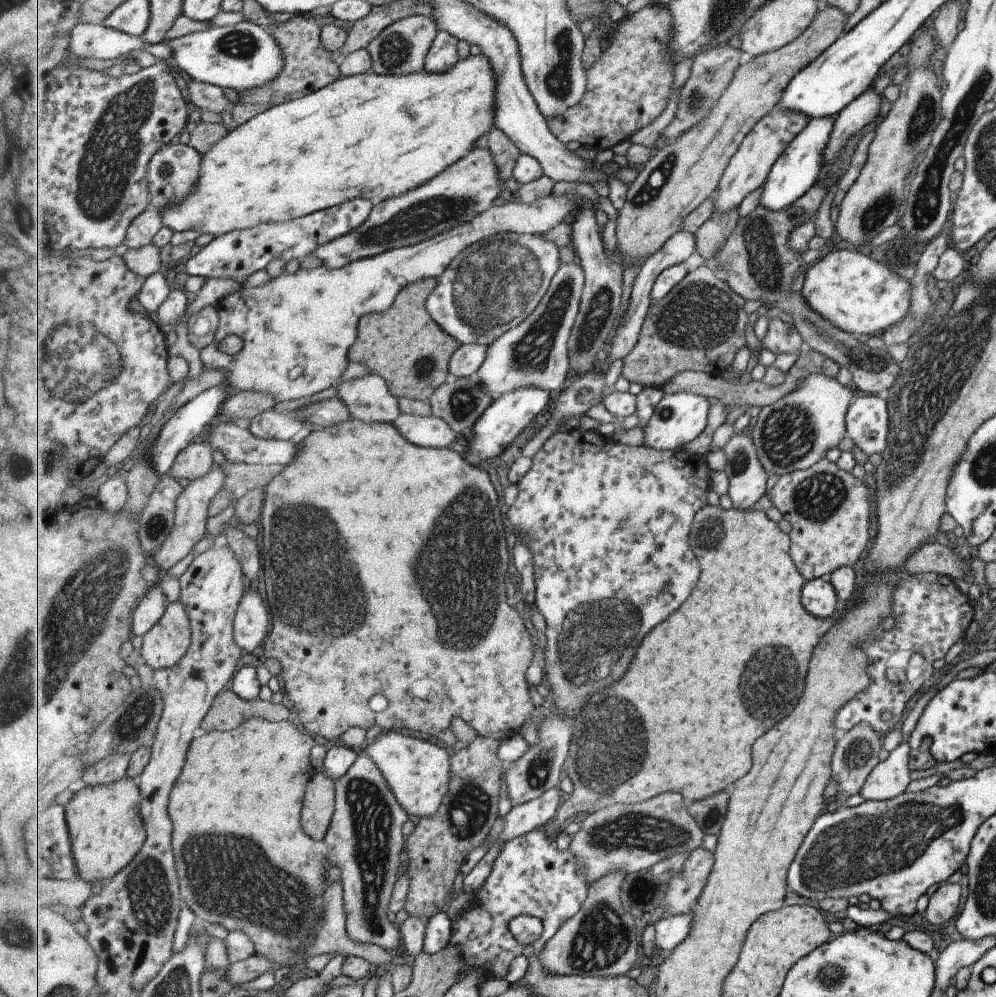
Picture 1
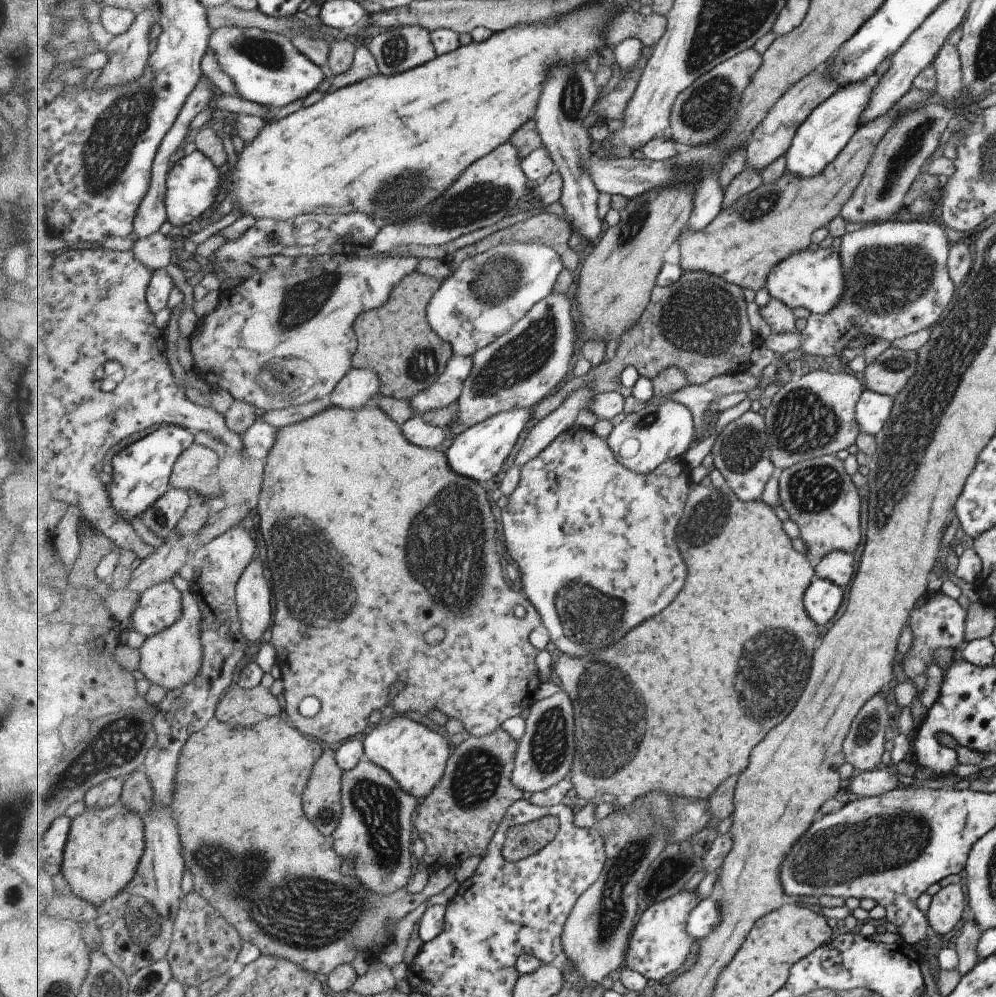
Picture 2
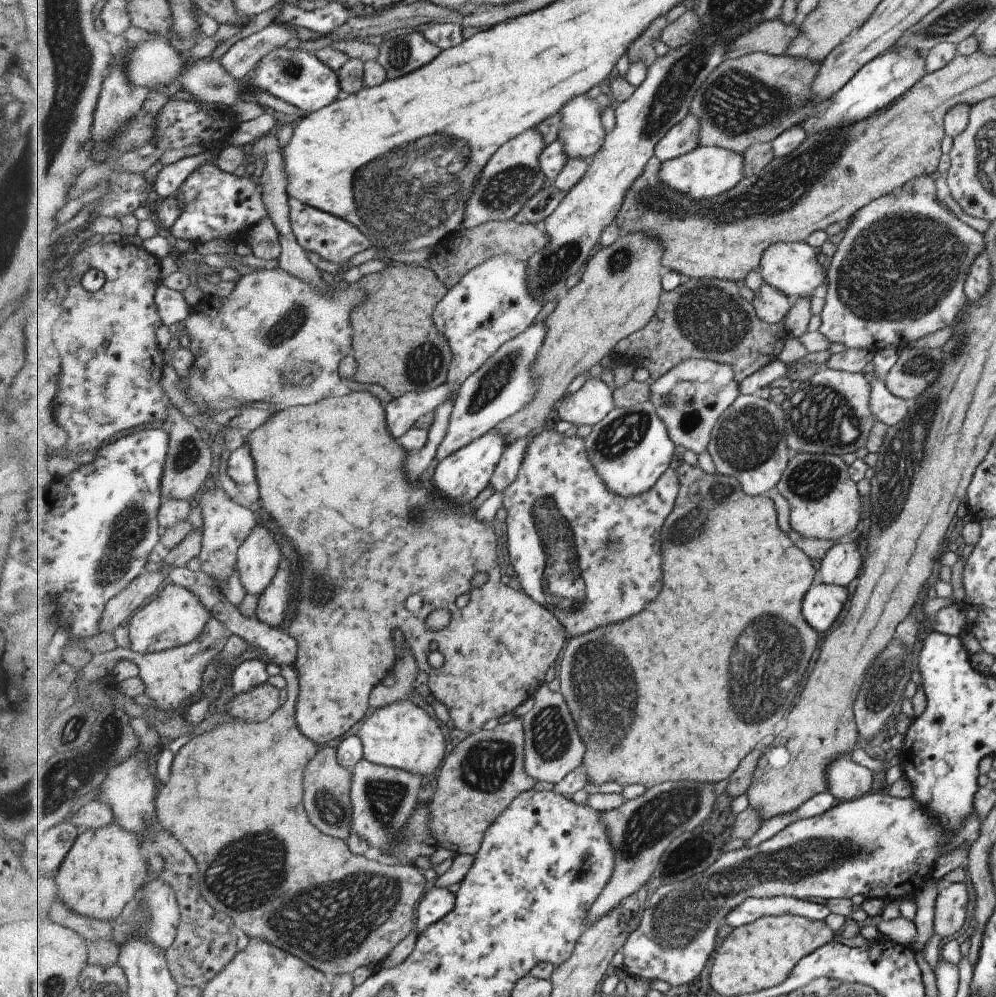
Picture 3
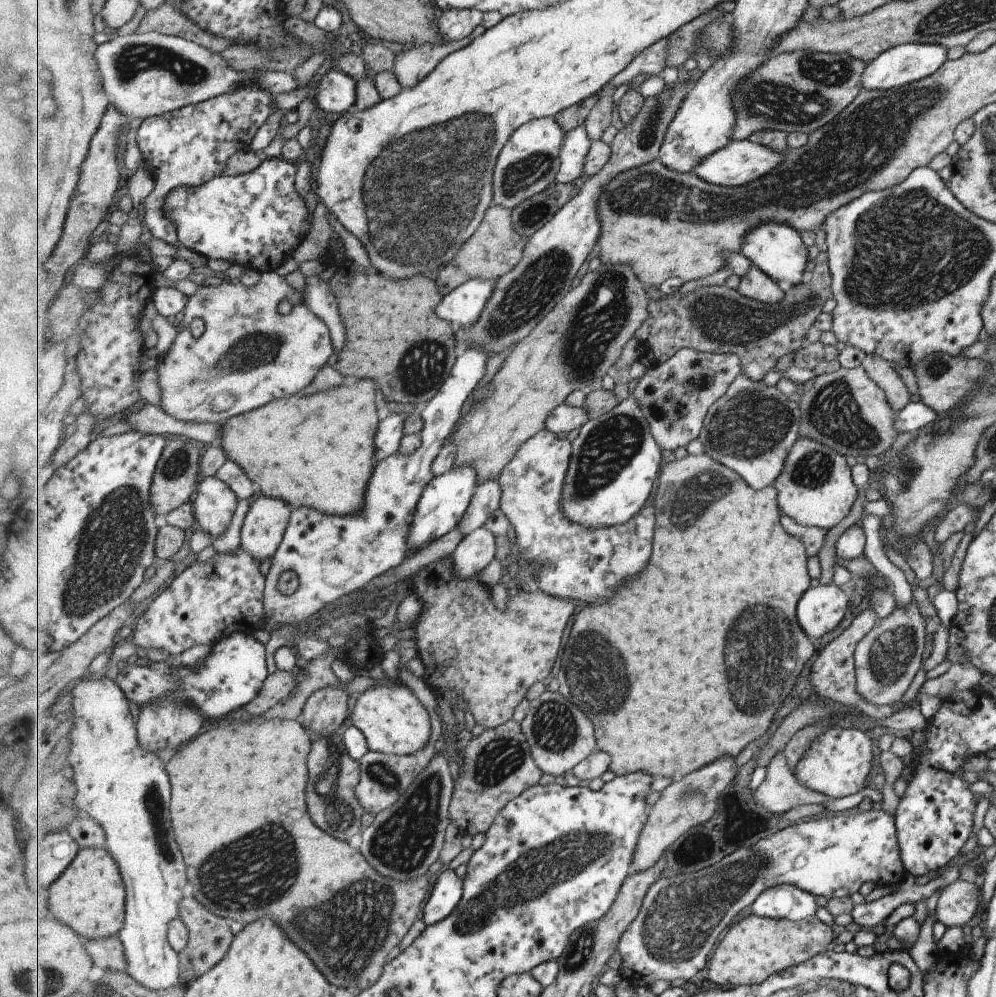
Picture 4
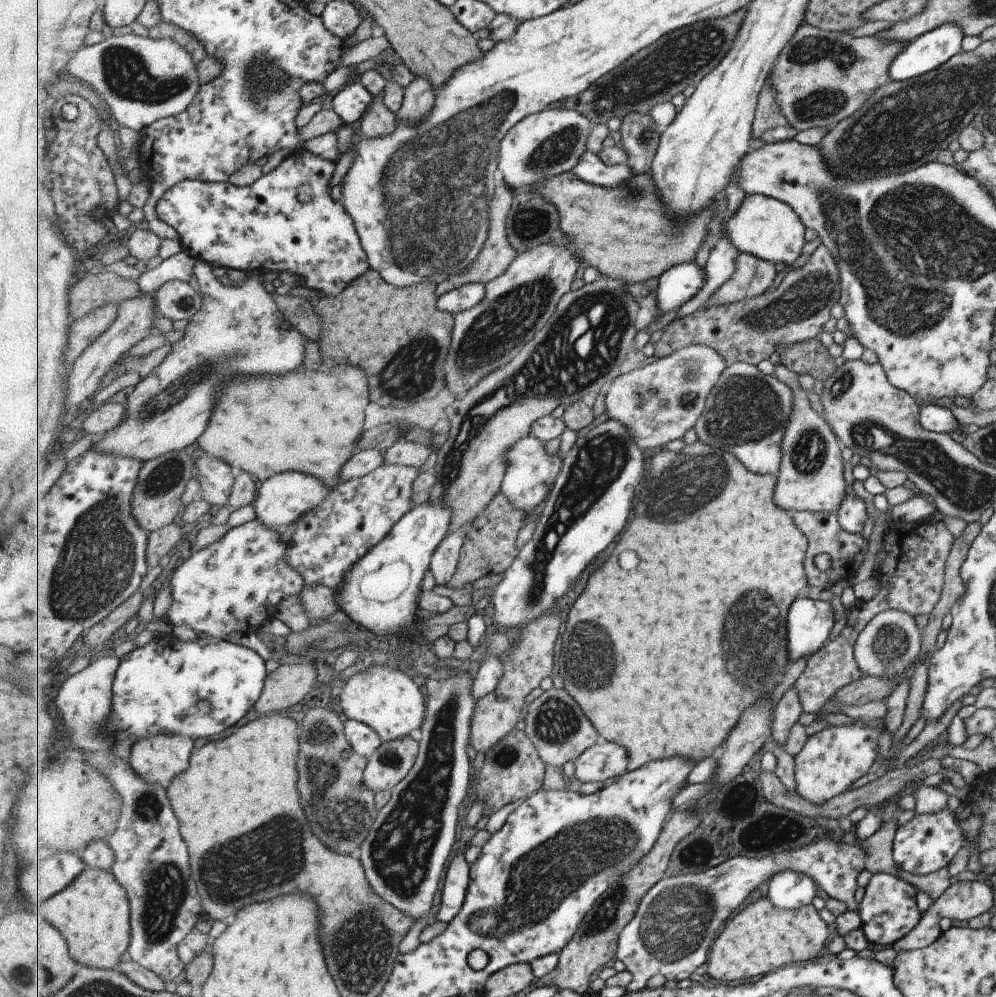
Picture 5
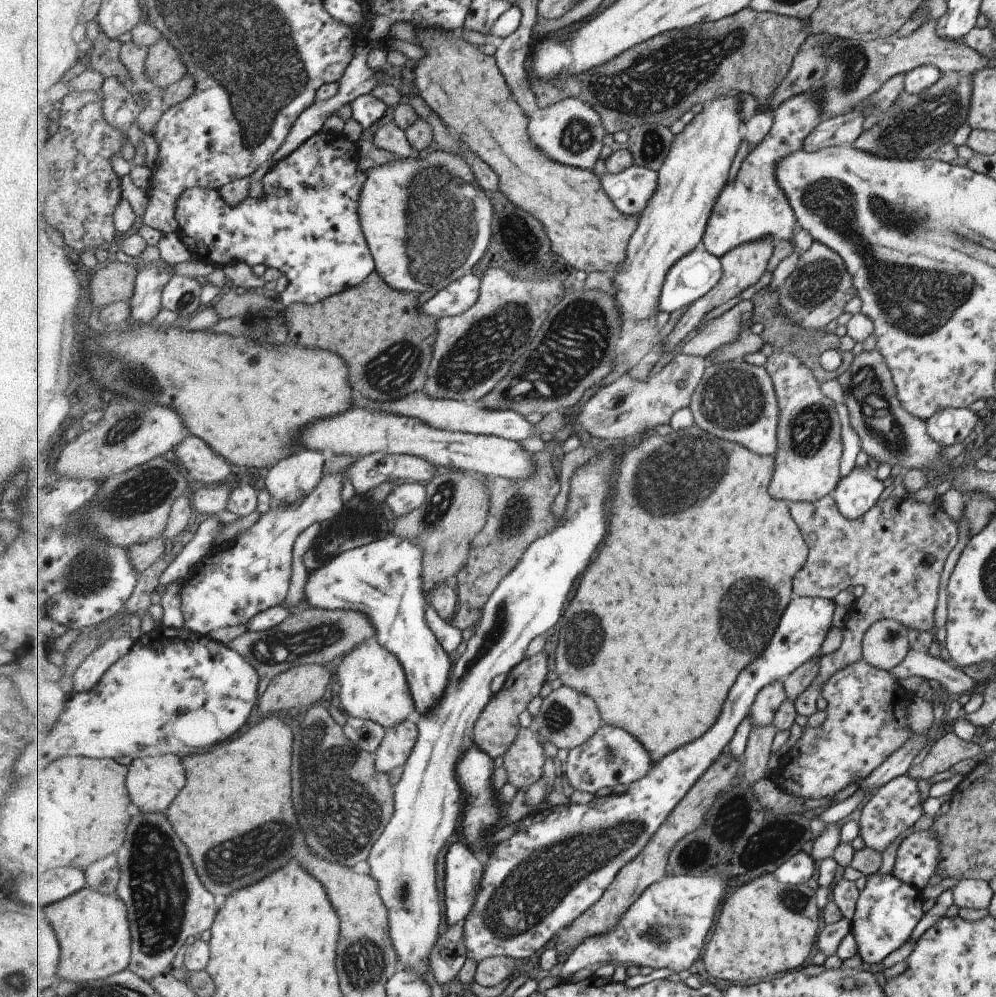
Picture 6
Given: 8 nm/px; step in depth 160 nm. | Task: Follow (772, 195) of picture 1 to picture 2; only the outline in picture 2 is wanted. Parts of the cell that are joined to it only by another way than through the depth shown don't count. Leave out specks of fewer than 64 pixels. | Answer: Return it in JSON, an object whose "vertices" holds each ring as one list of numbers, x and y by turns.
{"vertices":[[871,73,862,81,842,86,842,89,820,102,797,130,796,137,787,152,787,169,798,177,808,177,817,174,828,162,831,162,859,128,861,111,868,104,872,89,878,84,880,78,876,73]]}

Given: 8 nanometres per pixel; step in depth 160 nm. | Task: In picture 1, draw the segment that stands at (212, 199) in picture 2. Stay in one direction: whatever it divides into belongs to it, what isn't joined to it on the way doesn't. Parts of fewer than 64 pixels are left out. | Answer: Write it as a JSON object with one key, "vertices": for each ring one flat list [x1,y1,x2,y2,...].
{"vertices":[[177,141,161,149,150,162,150,200,151,206,163,211,168,203,177,203,191,193,202,177,202,160,200,152,190,144]]}

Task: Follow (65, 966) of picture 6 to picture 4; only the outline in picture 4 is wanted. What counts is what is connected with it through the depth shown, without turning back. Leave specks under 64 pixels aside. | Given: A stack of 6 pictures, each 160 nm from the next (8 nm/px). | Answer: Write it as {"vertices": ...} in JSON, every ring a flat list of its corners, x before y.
{"vertices":[[107,848,80,849,78,857,50,887,51,917,68,924,83,940,117,937,126,924,126,882]]}

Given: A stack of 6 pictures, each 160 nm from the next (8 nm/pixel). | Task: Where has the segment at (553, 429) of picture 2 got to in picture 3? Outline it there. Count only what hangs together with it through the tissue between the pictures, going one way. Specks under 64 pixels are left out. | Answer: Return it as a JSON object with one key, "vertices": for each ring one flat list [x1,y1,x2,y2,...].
{"vertices":[[522,439,506,449,491,479,490,486,494,489,494,496,500,495,516,479,530,440]]}

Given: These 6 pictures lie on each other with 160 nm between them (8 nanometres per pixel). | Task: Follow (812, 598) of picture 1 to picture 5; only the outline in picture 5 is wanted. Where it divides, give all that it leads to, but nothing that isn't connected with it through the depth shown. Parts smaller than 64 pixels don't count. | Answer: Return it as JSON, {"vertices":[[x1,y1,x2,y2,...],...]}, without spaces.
{"vertices":[[807,597,795,600,789,612,789,662,813,655,827,640,833,610,827,602]]}

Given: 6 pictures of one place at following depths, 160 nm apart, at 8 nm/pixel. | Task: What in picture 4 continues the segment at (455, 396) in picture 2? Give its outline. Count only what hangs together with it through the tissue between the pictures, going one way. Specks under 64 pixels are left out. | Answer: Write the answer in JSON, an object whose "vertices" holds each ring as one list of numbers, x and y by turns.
{"vertices":[[389,414,379,427,376,439,376,462,380,463,382,460,389,458,400,450,404,434,404,422,408,420,409,416,399,414]]}

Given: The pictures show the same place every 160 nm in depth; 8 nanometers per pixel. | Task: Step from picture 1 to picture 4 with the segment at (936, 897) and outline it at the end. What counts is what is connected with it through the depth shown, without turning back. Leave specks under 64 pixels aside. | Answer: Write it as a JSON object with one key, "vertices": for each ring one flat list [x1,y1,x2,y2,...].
{"vertices":[[959,879,945,885,937,898,934,910,936,920,946,929,959,929,969,922,980,905,978,888,980,885,974,882]]}

